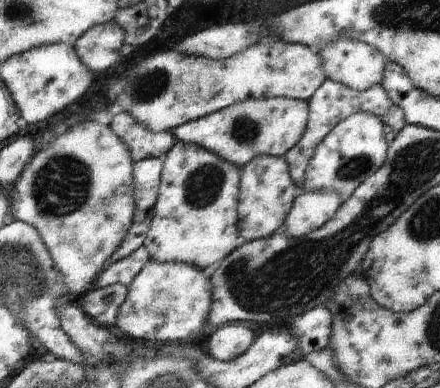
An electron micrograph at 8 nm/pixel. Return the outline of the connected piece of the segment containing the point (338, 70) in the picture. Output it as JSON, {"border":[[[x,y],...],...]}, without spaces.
{"border":[[[347,37],[330,42],[330,45],[317,51],[317,54],[320,56],[323,74],[327,79],[358,91],[366,91],[372,86],[379,85],[384,77],[385,65],[389,62],[376,48]]]}

